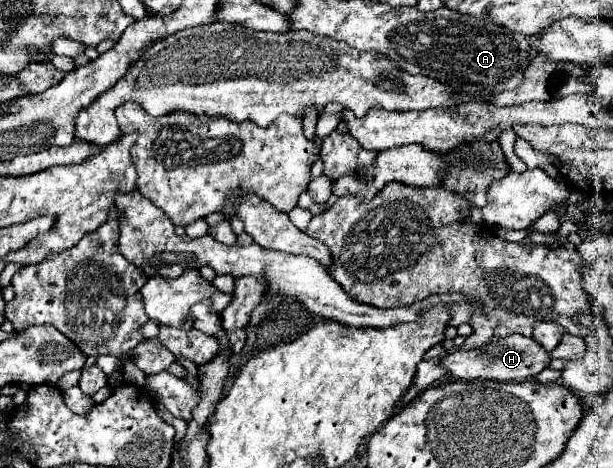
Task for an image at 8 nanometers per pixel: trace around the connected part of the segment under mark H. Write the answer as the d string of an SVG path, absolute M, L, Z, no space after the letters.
M512 334L508 338L500 338L498 342L490 342L482 348L474 350L456 350L442 362L450 376L454 380L498 380L498 382L510 382L510 380L530 380L550 364L548 352L534 342L532 338Z

